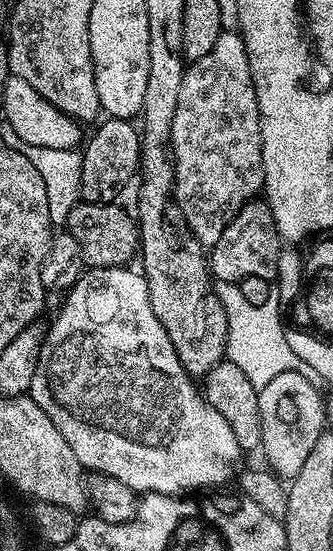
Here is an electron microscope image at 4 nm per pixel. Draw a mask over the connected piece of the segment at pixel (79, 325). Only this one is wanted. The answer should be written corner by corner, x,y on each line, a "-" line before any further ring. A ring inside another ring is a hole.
132,266
124,267
90,267
81,272
76,283
68,288
65,304
53,324
48,324
45,341
39,353
39,365
35,369
35,381
31,381
28,394
55,421
55,429
63,433
67,445
71,445
75,457
82,468
89,473
100,473
107,477
115,477
115,481
123,481
138,493
163,493
164,495
184,496
186,493
197,493
200,487
217,489
220,483
225,483
233,475
233,466
243,458
239,441
235,441
235,433
231,433
231,425
227,420
215,413
215,409
205,400
204,394
195,384
194,376
188,375
175,353
175,345
171,345
171,337
167,337
167,329
155,317
155,309
151,309
151,293
147,289
147,281
140,270

